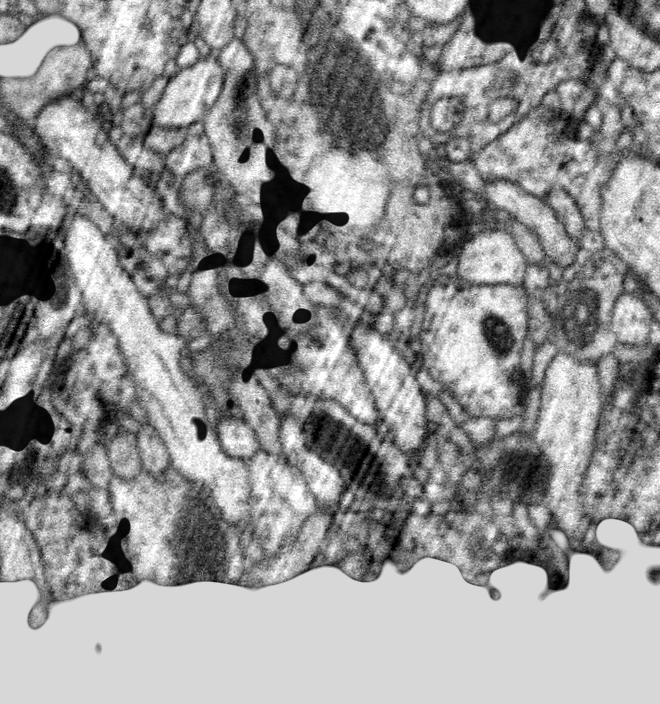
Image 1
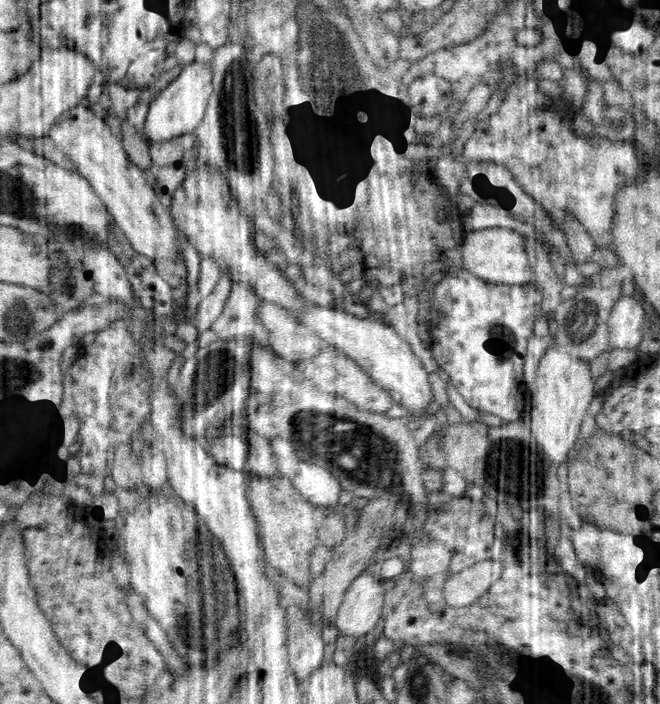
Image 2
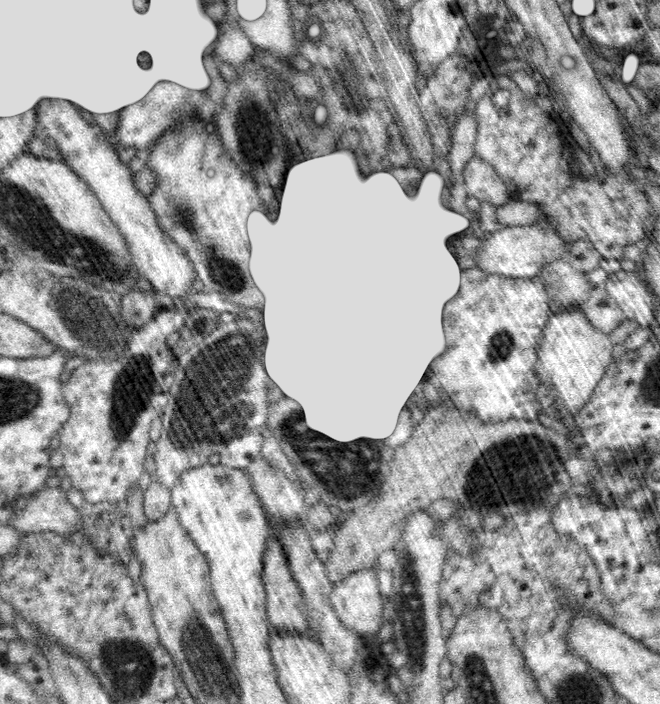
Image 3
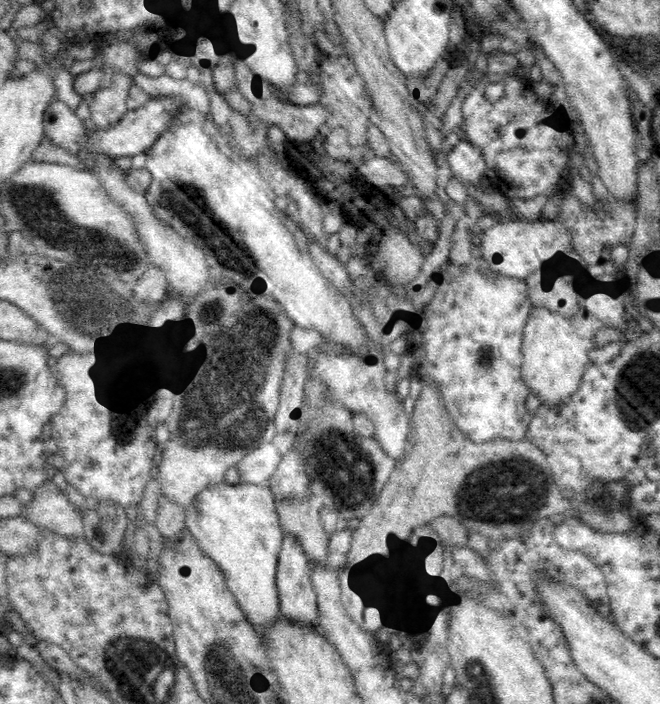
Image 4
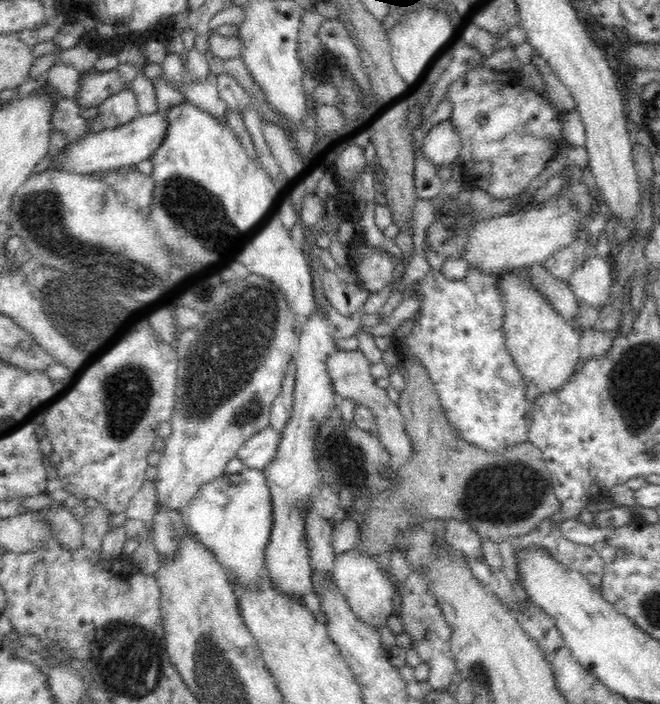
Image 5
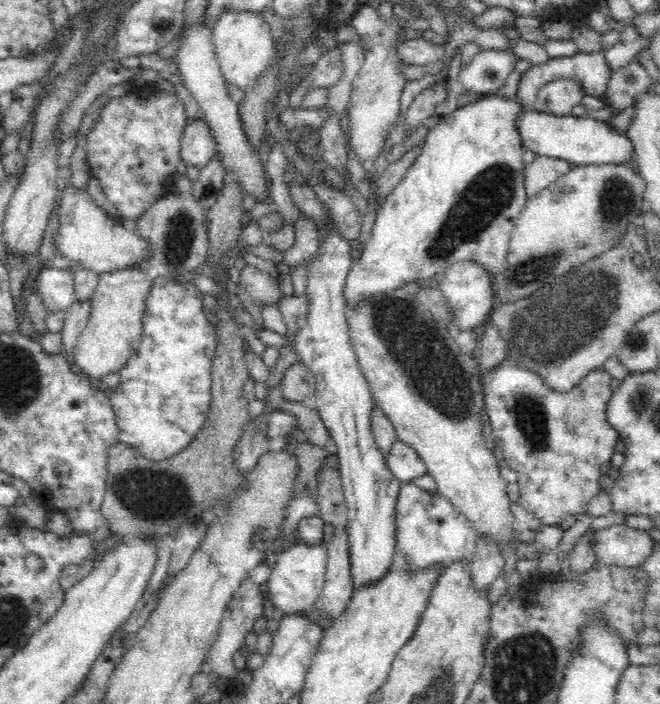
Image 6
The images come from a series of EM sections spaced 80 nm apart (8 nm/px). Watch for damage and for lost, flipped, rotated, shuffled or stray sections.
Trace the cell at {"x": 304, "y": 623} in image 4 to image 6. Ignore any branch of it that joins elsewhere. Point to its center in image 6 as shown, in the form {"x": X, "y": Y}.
{"x": 343, "y": 400}

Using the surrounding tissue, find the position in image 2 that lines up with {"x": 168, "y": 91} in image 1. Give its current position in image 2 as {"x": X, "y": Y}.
{"x": 169, "y": 93}

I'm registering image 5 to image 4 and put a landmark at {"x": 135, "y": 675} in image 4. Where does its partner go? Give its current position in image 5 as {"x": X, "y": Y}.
{"x": 120, "y": 662}

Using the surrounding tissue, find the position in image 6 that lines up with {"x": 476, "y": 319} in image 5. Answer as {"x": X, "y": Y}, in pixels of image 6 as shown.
{"x": 160, "y": 323}

